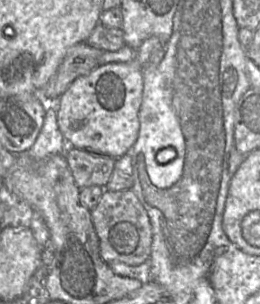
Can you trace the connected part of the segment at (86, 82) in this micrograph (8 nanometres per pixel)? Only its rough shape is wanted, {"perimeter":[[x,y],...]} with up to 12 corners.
{"perimeter":[[149,37],[55,102],[69,146],[117,159],[137,139]]}

